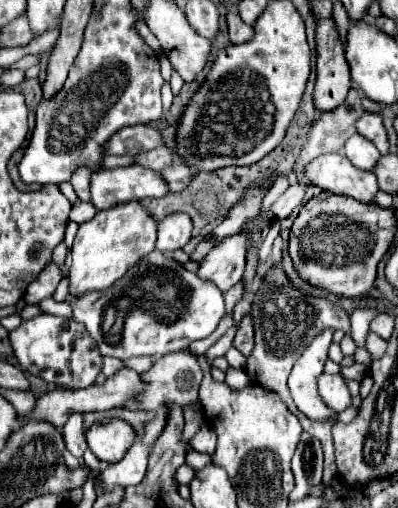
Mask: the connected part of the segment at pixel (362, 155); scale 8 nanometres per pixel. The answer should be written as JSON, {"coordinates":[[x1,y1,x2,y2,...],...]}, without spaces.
{"coordinates":[[354,133,346,145,344,145,344,155,352,161,352,163,358,163,358,165,364,165,364,171,372,171,372,169,366,169,368,165,372,165,372,157,376,155,376,145,368,139,364,139,362,135]]}

